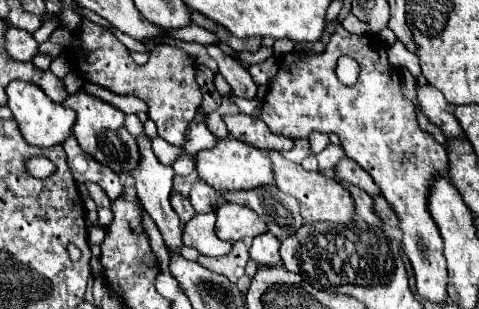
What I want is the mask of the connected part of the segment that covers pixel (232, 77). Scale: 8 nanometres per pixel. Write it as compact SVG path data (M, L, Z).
M206 46L208 48L208 54L216 60L218 64L218 72L226 78L226 82L232 86L232 94L234 96L240 96L240 98L248 98L248 100L254 100L256 98L256 84L254 80L250 78L248 70L240 66L240 62L236 62L232 56L224 54L220 48L212 48L212 46Z

